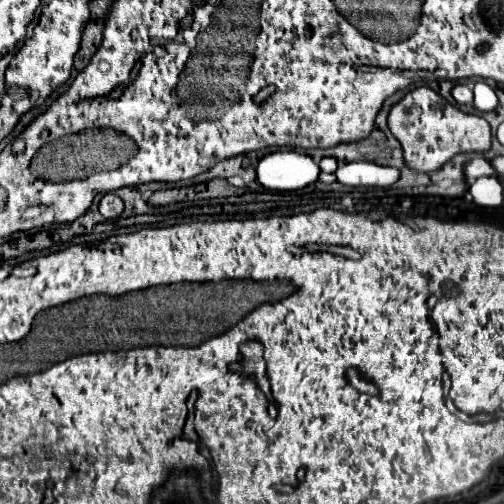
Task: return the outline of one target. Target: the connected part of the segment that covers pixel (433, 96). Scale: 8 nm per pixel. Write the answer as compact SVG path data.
M415 88L399 100L387 118L391 134L401 142L405 162L417 172L431 172L449 162L457 152L485 152L491 146L489 122L477 114L465 114L431 88Z

